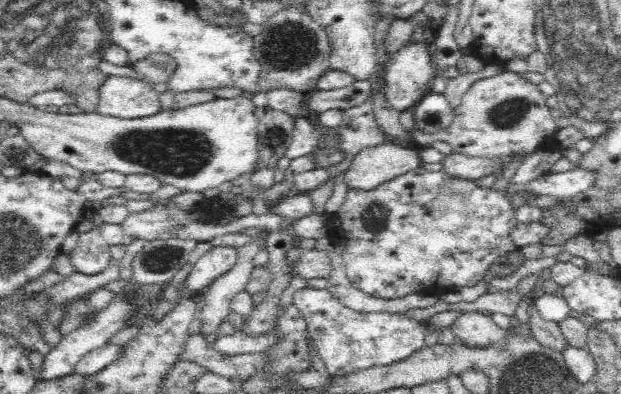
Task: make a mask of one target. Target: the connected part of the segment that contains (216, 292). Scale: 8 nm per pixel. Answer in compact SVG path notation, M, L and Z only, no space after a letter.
M252 237L252 240L237 248L239 257L233 269L220 275L207 287L205 305L199 311L199 335L207 338L216 335L222 323L228 321L230 306L237 293L244 291L249 282L251 270L254 269L252 259L265 245L263 238Z

